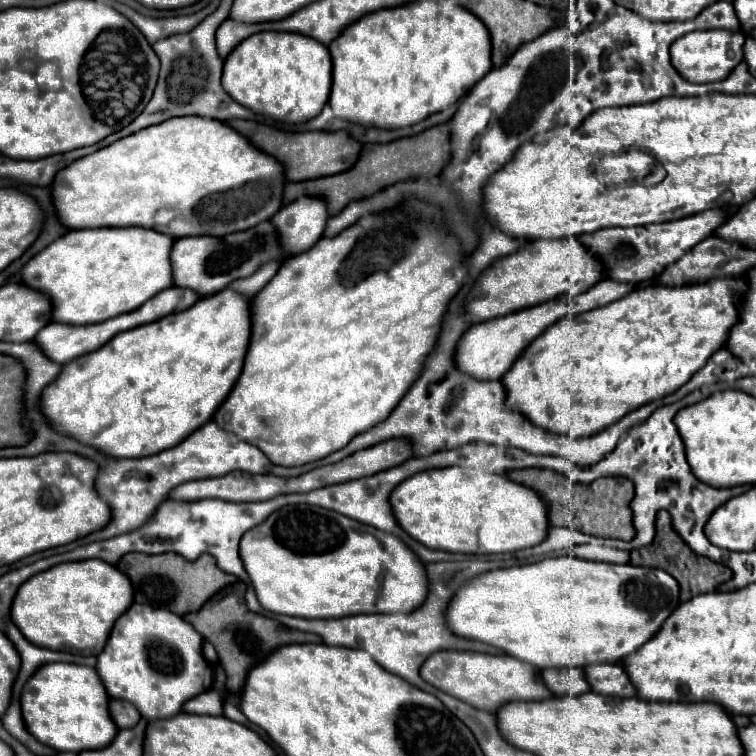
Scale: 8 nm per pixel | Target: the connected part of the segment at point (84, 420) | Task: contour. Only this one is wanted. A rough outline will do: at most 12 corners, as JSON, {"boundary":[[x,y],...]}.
{"boundary":[[232,289],[122,331],[42,393],[52,427],[148,457],[210,421],[252,337]]}

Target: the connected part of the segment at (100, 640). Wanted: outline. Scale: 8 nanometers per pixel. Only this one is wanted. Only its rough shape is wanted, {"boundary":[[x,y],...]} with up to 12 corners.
{"boundary":[[106,561],[30,577],[10,619],[34,645],[100,655],[132,605]]}

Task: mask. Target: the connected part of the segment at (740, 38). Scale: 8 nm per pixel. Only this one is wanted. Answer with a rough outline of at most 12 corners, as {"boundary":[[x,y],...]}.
{"boundary":[[692,31],[670,53],[692,83],[722,81],[742,61],[742,31]]}

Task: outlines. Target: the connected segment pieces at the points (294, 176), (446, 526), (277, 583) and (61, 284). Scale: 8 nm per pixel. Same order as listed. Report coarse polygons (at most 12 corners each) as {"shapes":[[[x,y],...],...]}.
{"shapes":[[[226,121],[286,165],[288,181],[350,169],[362,143],[348,131],[282,131]],[[470,467],[390,493],[430,549],[510,553],[548,535],[542,499]],[[316,505],[240,539],[263,609],[410,613],[422,561]],[[74,229],[22,269],[54,321],[130,313],[172,287],[174,239]]]}

